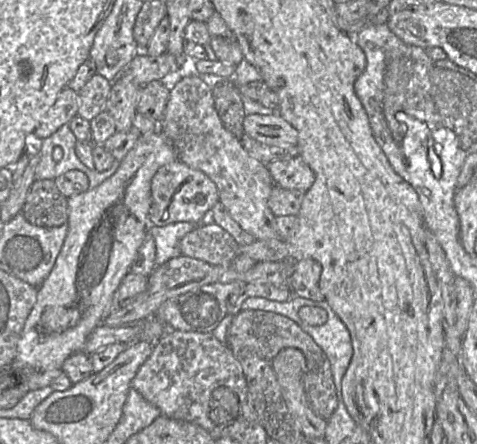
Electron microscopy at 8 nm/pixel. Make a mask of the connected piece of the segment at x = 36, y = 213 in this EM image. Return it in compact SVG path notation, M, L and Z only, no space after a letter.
M36 179L31 185L22 209L24 217L39 227L68 224L68 202L52 179Z

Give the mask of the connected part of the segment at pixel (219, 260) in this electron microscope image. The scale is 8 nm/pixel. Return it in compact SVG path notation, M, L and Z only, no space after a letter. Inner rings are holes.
M201 223L180 241L184 256L212 265L230 264L238 254L239 245L222 227L214 223Z

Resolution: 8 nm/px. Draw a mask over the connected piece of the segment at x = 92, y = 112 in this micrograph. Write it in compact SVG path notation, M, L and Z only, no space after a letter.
M96 73L79 91L78 116L92 120L105 111L112 83Z

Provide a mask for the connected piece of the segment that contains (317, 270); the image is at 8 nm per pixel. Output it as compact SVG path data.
M312 258L295 261L294 272L289 281L292 295L313 301L324 300L324 296L319 288L321 271L321 264Z

